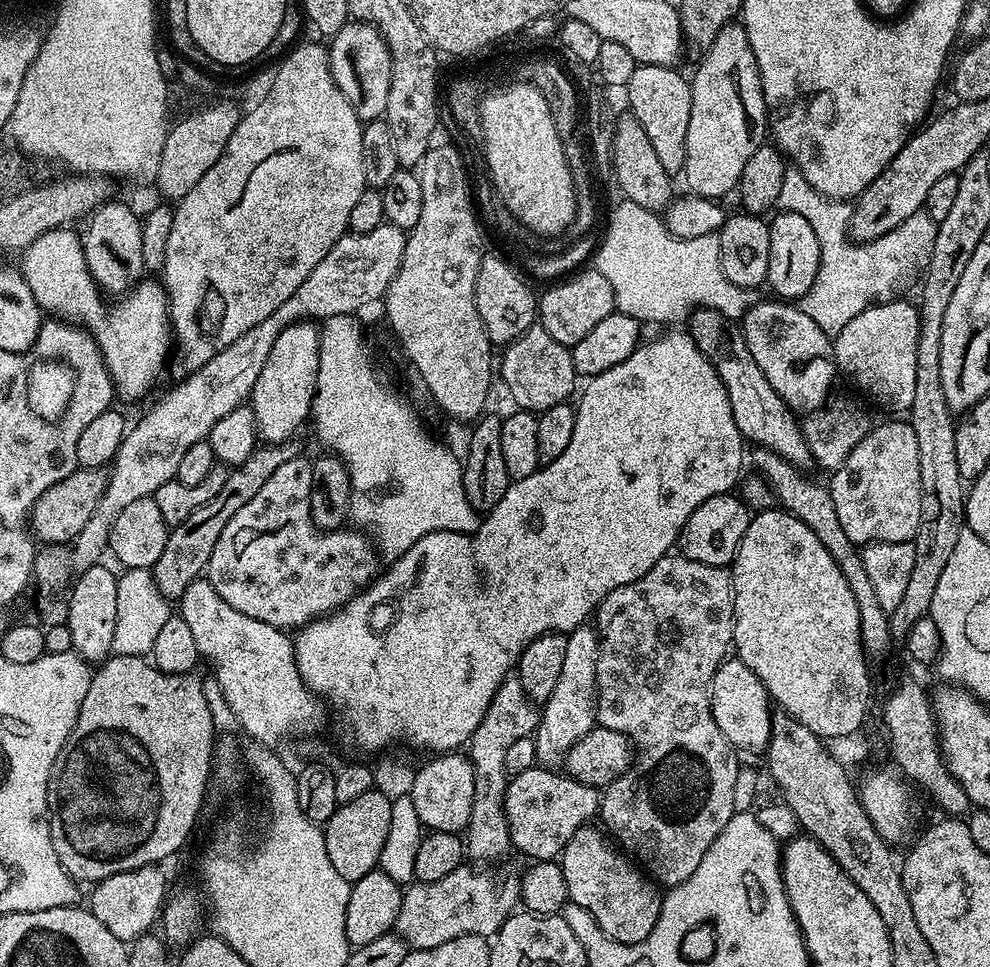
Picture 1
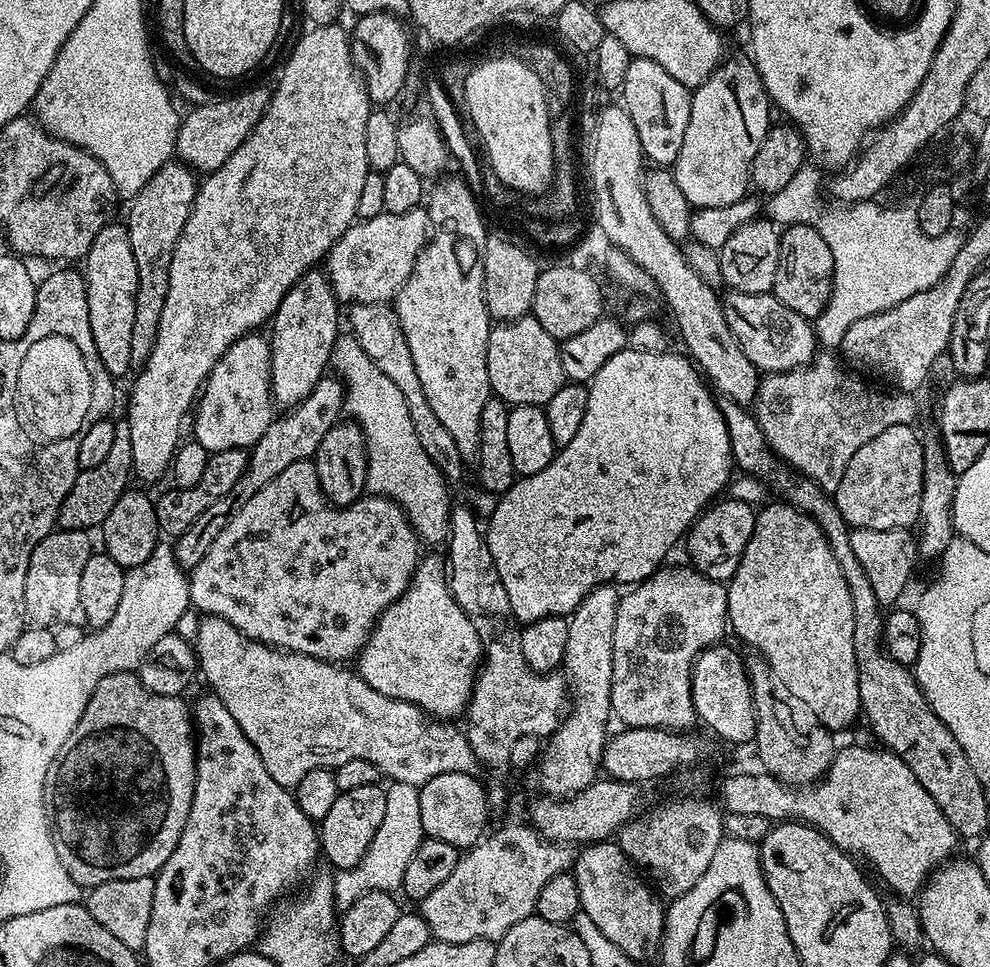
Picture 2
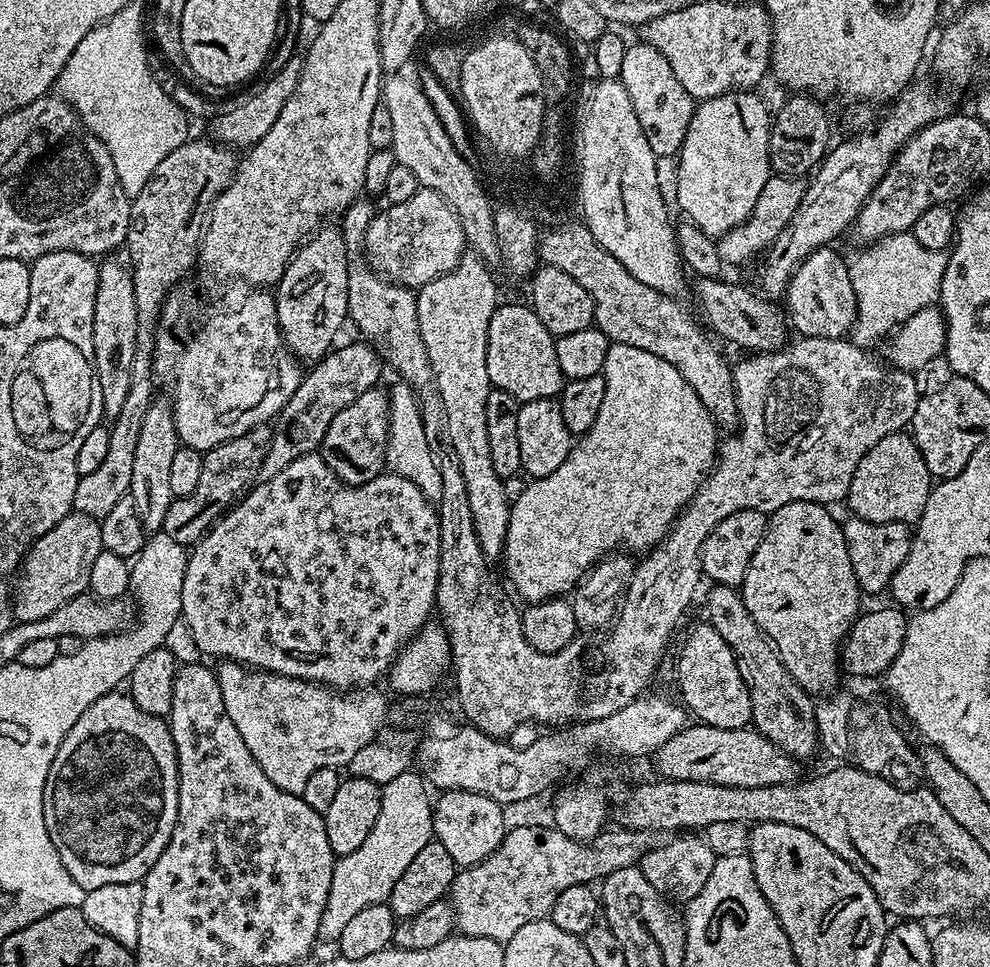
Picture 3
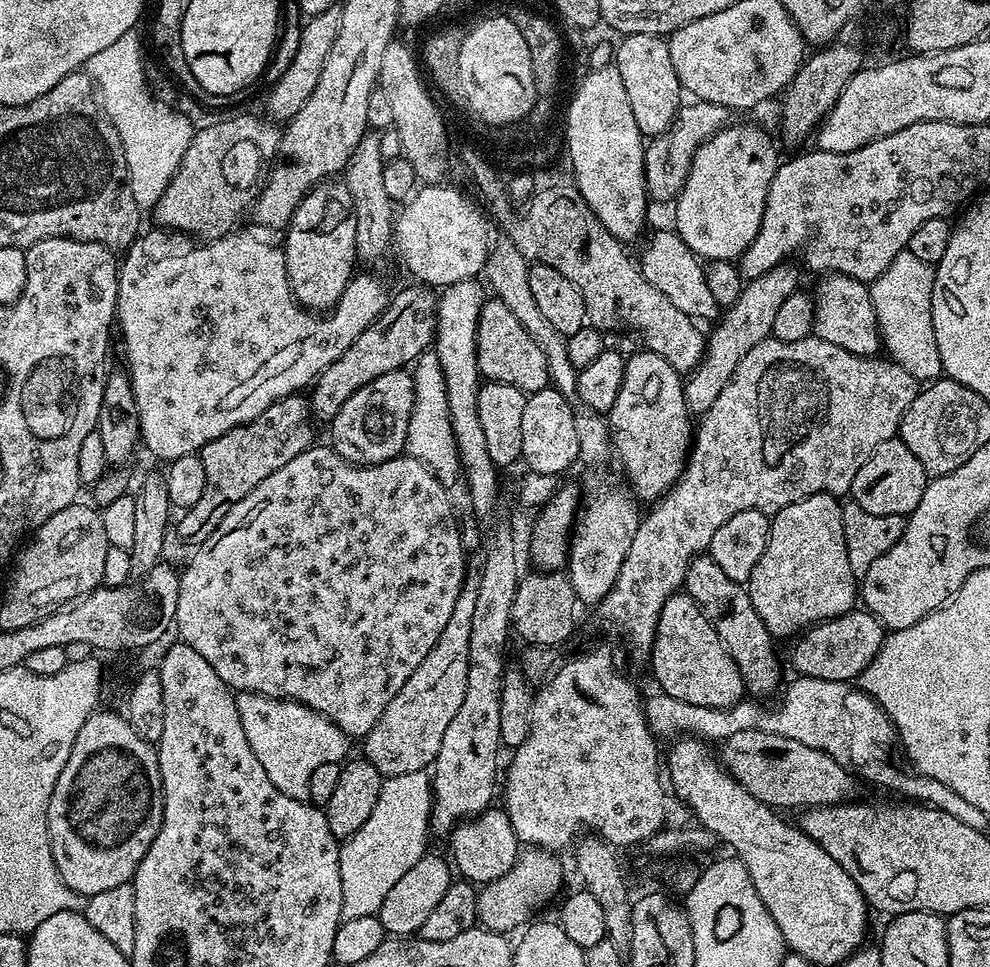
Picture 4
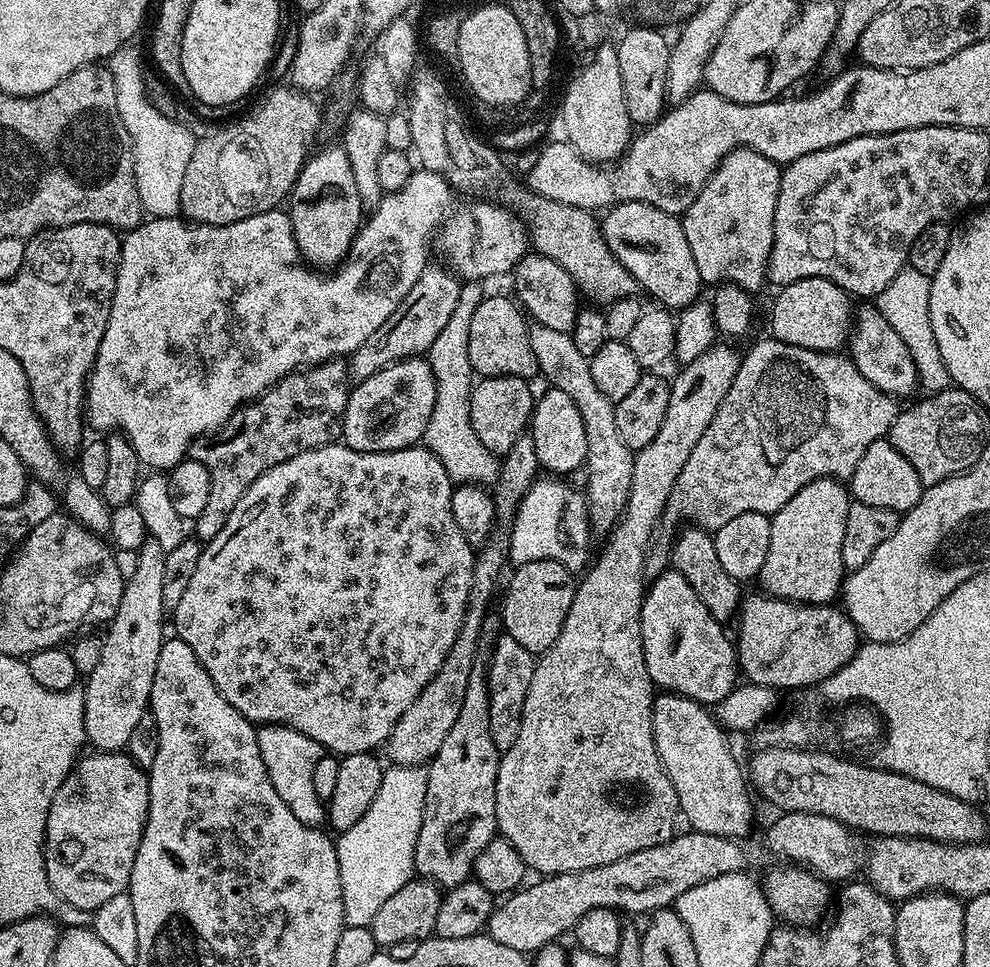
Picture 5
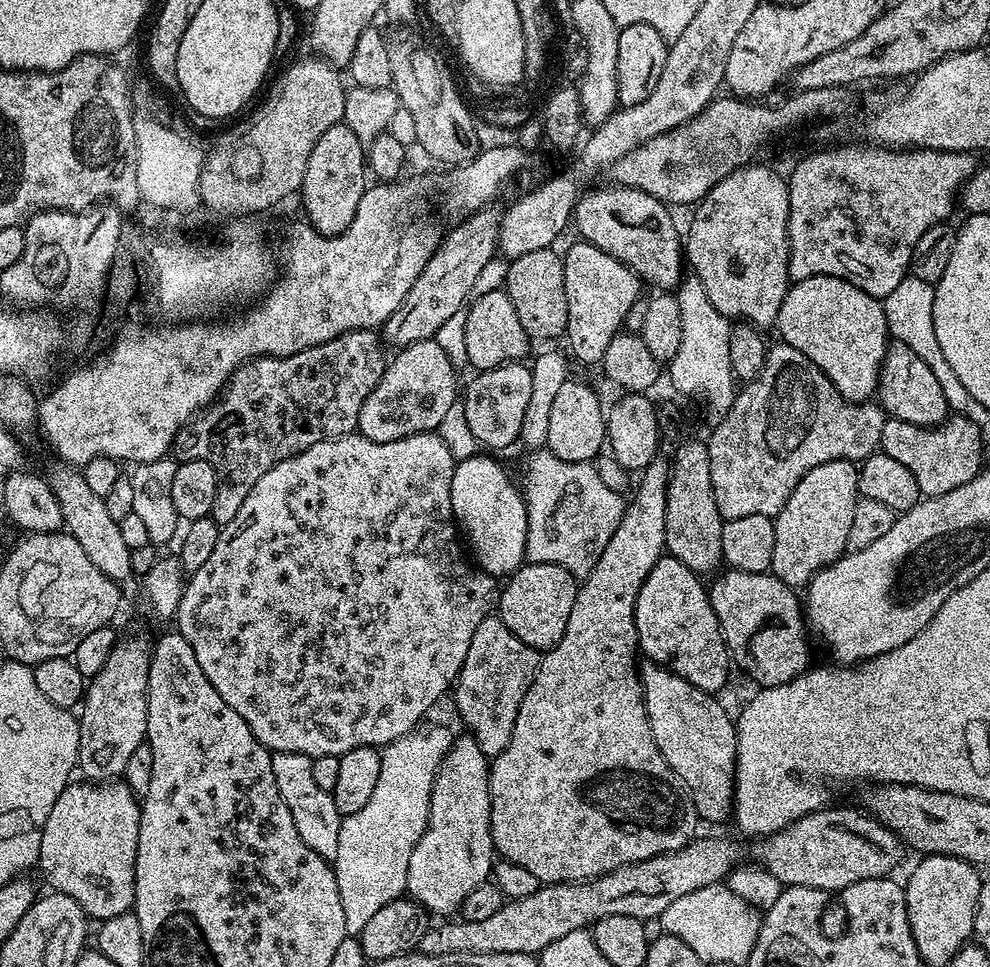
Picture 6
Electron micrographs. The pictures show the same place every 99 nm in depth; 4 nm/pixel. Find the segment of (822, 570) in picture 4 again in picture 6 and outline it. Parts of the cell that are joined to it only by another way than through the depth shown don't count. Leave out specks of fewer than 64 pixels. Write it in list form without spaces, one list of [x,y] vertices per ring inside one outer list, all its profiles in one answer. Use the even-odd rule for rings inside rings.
[[[850,460],[822,462],[794,486],[794,494],[774,517],[774,558],[771,573],[784,584],[807,586],[819,572],[845,555],[854,506],[858,499],[860,473]]]

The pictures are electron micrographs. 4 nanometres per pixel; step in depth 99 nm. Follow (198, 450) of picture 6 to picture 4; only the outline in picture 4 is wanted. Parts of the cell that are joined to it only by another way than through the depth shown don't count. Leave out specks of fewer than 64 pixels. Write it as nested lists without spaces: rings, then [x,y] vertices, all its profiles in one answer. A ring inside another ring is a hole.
[[[293,394],[266,406],[258,418],[242,426],[234,426],[234,430],[226,430],[222,438],[214,438],[214,442],[200,449],[198,455],[206,470],[206,490],[202,490],[202,498],[198,498],[194,506],[183,509],[181,516],[184,517],[174,524],[174,531],[183,538],[185,545],[195,546],[210,538],[210,534],[218,530],[218,522],[222,522],[228,511],[242,502],[258,482],[266,482],[274,470],[282,470],[286,462],[313,447],[314,420],[306,407],[305,397],[304,400],[302,397]]]

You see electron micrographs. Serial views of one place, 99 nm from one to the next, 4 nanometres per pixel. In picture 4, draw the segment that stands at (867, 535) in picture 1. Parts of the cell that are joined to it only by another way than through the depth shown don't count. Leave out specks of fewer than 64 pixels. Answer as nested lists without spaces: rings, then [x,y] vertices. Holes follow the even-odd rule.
[[[898,438],[882,442],[874,454],[858,470],[852,483],[851,499],[862,510],[870,510],[870,514],[898,514],[907,517],[922,502],[922,494],[926,490],[930,477],[924,471],[922,462],[910,454],[910,446],[906,446]]]

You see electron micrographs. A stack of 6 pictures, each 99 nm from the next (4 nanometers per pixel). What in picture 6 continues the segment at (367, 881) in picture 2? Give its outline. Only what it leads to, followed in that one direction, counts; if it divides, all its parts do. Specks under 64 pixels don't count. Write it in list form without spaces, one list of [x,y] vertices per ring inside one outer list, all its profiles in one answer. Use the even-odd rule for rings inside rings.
[[[428,723],[383,745],[382,771],[370,802],[358,814],[341,819],[334,867],[349,934],[359,934],[377,910],[405,895],[406,866],[410,866],[410,854],[414,854],[414,846],[426,830],[432,783],[454,739],[454,732],[446,725]]]

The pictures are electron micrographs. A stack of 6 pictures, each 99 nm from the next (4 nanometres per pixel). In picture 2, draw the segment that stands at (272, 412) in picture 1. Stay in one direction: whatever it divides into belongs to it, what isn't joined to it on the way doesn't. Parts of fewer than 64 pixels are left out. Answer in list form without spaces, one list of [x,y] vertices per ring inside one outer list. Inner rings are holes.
[[[323,271],[308,272],[282,298],[275,316],[270,321],[272,336],[272,398],[281,409],[296,407],[314,390],[321,378],[329,371],[332,351],[341,335],[342,308],[338,303],[332,284]]]

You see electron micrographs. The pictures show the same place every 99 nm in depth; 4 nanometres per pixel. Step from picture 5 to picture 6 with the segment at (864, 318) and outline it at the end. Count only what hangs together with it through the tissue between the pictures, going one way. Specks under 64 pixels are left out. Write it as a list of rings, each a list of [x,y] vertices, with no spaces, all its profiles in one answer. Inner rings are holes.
[[[895,342],[889,343],[881,364],[878,403],[891,419],[923,428],[943,424],[950,415],[946,394],[942,394],[942,386],[938,386],[938,378],[934,378],[930,366],[926,366],[926,362],[922,362],[922,358],[918,358],[910,346]]]

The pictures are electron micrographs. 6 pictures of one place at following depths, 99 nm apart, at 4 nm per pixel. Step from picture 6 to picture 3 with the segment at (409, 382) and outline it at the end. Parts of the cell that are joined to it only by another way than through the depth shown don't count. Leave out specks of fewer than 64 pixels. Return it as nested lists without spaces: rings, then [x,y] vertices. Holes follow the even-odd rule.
[[[377,386],[366,390],[366,394],[358,394],[358,398],[354,398],[354,402],[330,422],[330,430],[326,430],[326,438],[322,438],[318,455],[343,484],[362,486],[385,471],[390,435],[390,396],[382,389]]]

